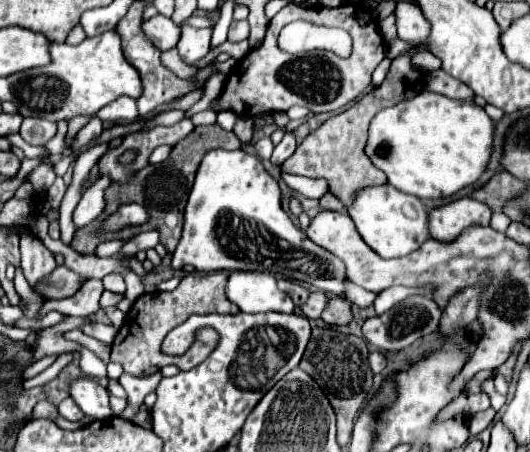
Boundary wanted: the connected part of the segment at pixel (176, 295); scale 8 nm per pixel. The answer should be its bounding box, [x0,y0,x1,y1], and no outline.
[112,272,240,376]

